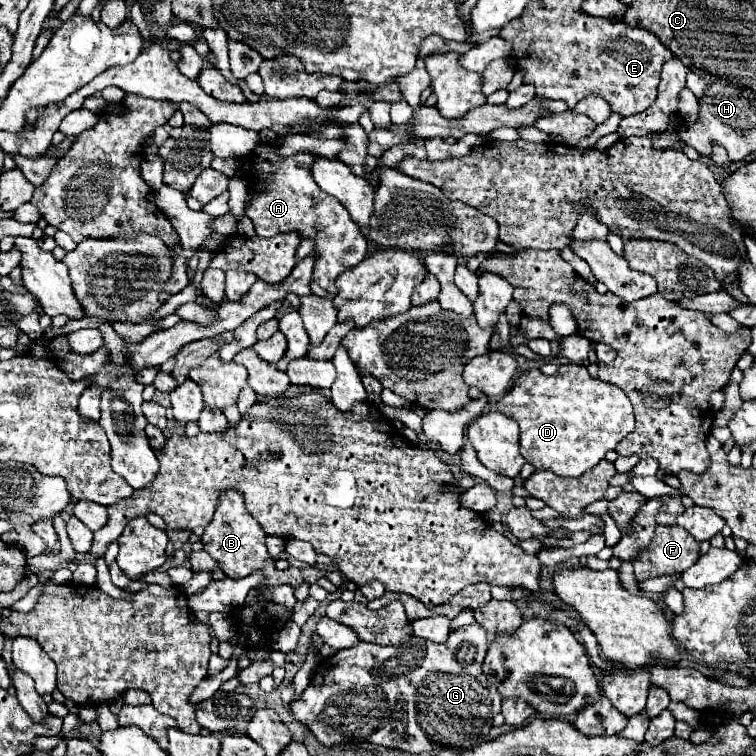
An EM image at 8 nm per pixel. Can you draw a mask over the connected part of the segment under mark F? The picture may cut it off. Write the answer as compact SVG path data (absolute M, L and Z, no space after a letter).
M657 526L651 544L633 560L635 578L647 580L655 576L683 574L699 560L699 542L681 526Z

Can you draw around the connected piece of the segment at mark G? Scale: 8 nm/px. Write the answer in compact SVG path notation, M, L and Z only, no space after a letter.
M477 622L453 630L443 644L433 644L417 636L403 646L359 642L353 648L337 650L337 654L325 658L317 666L307 690L289 706L293 716L309 726L309 730L325 746L331 746L331 742L375 742L415 754L439 752L443 748L457 752L469 750L489 738L493 718L501 712L501 694L487 682L481 670L485 650L487 632Z

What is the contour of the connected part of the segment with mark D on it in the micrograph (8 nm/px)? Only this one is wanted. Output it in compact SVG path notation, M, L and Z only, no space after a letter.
M563 364L553 376L545 376L539 370L523 372L513 388L501 396L497 410L517 420L525 462L533 464L535 470L549 470L565 478L579 478L585 470L599 464L635 428L627 394L593 378L583 364Z

